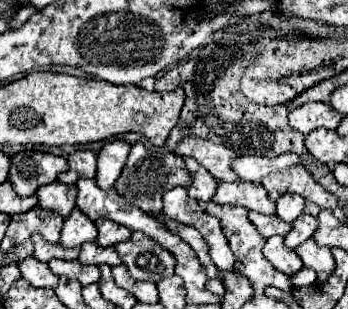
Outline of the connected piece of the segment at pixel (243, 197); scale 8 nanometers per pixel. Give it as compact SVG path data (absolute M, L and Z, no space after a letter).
M241 179L233 183L219 183L211 201L217 205L241 205L263 215L275 215L275 203L269 199L263 185Z

